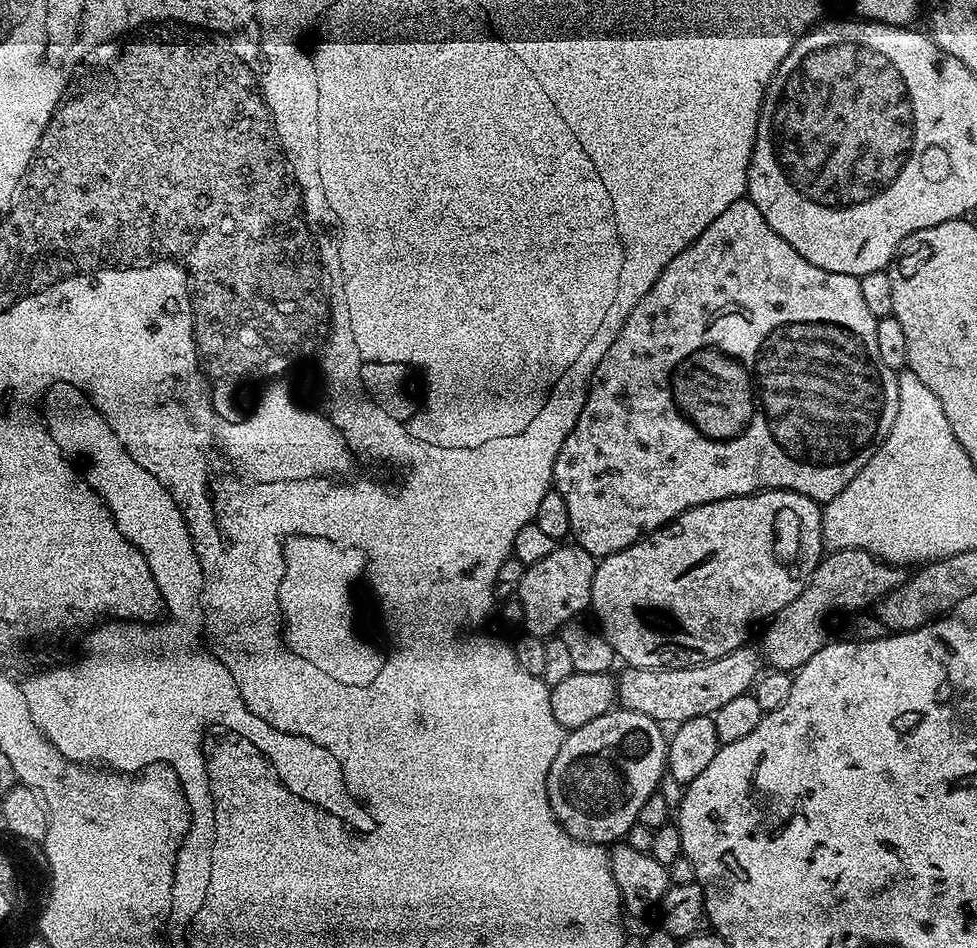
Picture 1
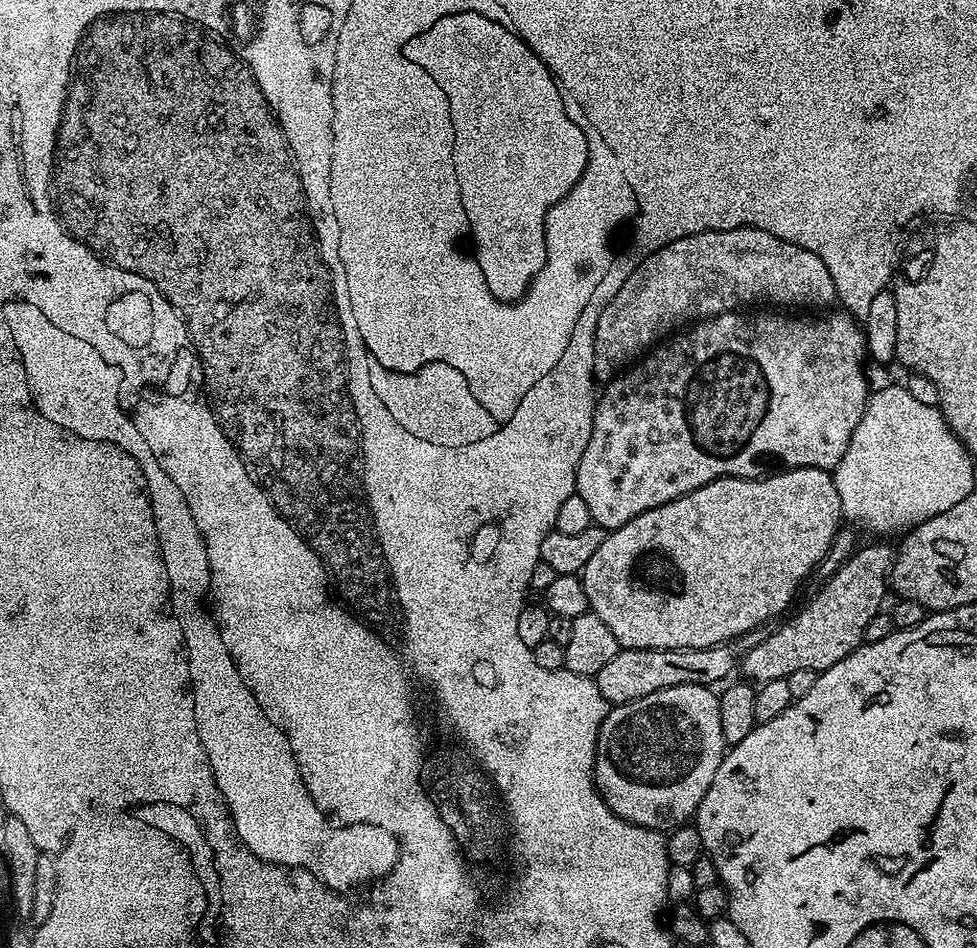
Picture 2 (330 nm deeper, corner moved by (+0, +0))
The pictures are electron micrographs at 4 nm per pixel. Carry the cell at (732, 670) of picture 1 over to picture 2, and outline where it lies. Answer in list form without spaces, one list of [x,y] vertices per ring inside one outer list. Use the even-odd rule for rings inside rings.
[[[888,542],[876,543],[880,544],[857,547],[856,553],[823,581],[820,593],[801,612],[793,611],[781,628],[765,635],[744,653],[738,668],[749,676],[745,676],[749,681],[761,685],[771,680],[787,680],[794,670],[814,670],[819,674],[865,643],[868,627],[879,614],[884,595],[889,595],[894,559],[893,545],[891,548],[884,544]]]

